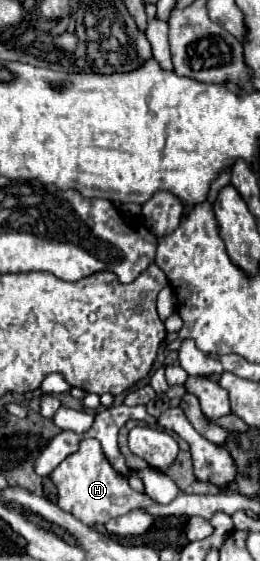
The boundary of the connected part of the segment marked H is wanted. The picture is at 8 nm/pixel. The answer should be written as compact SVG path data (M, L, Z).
M81 439L77 453L63 459L51 472L50 479L57 487L57 505L63 511L75 515L85 525L107 523L109 519L139 507L151 511L151 497L129 487L127 479L121 477L111 467L111 463L107 463L107 457L103 455L97 439Z

